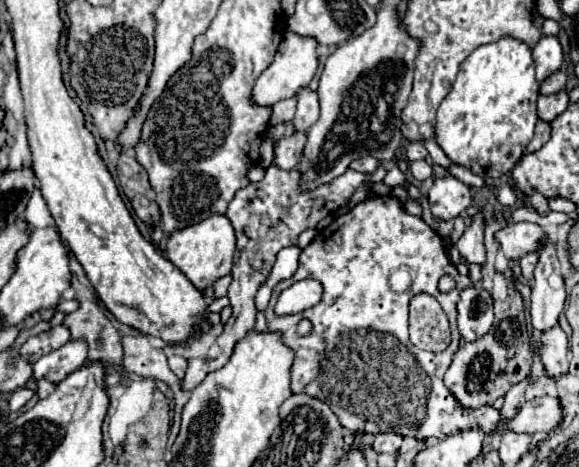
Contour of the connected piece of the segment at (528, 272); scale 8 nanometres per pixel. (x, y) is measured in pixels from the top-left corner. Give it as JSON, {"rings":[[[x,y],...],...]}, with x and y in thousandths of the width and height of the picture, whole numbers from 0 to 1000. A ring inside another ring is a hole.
{"rings":[[[917,540],[917,544],[910,544],[910,548],[903,548],[896,561],[900,561],[900,587],[910,595],[910,600],[917,600],[921,595],[921,578],[924,578],[924,570],[927,570],[927,552],[931,552],[931,544],[927,540]]]}

